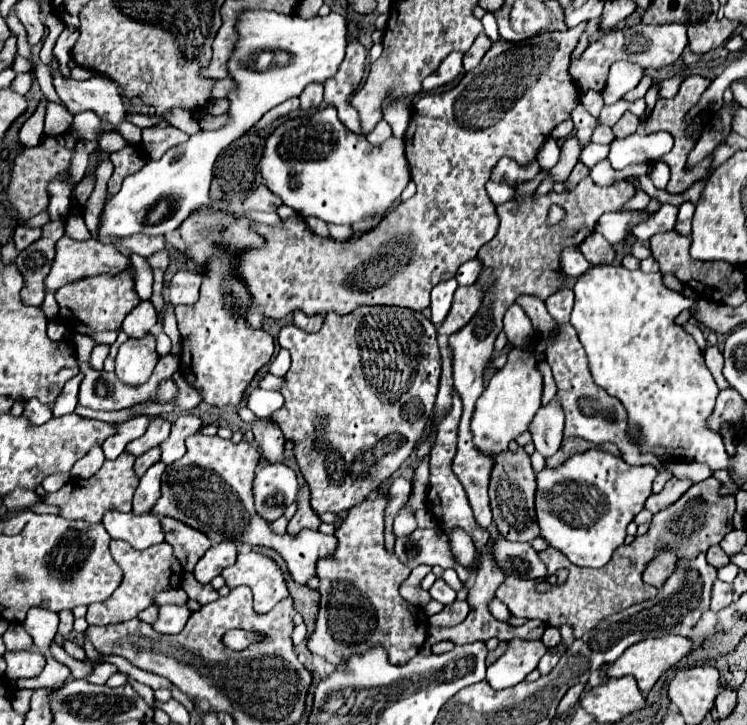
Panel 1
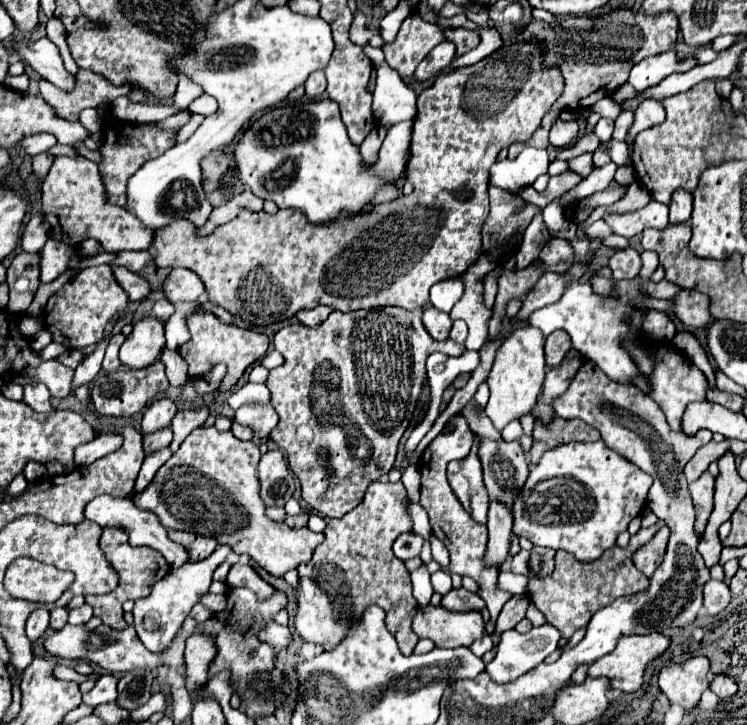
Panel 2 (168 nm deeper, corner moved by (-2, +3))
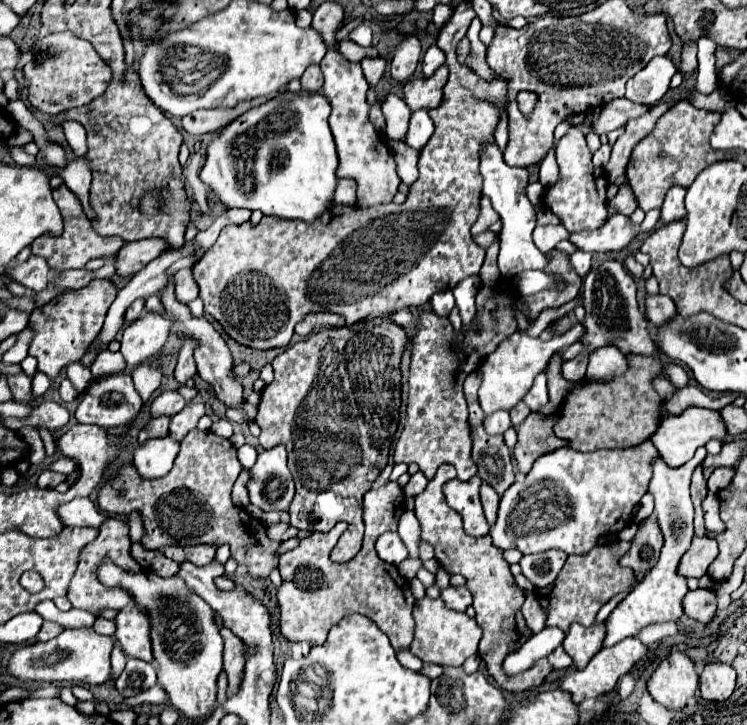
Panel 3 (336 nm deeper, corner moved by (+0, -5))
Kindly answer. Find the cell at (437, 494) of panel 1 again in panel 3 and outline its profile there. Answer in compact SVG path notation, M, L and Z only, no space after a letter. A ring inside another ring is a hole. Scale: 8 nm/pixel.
M442 464L438 468L438 472L434 474L434 478L428 480L428 486L424 488L424 492L414 498L414 512L422 524L422 540L426 540L434 546L436 560L450 576L462 574L466 578L468 590L472 592L472 598L474 598L472 606L476 610L476 622L482 628L482 640L480 640L478 654L486 662L492 678L498 682L500 688L504 688L508 692L526 692L530 688L540 686L544 682L546 674L552 670L552 666L546 660L542 660L542 662L538 662L538 666L532 666L532 670L526 670L514 678L502 674L502 658L510 650L516 650L518 644L526 642L526 638L532 636L532 632L528 630L524 616L520 612L524 594L522 594L520 586L514 582L514 576L510 574L510 568L508 568L510 564L506 562L502 548L492 544L490 534L480 536L480 538L468 536L462 528L460 514L450 510L450 506L446 506L446 500L442 494L442 484L454 476L456 476L456 468L452 464Z

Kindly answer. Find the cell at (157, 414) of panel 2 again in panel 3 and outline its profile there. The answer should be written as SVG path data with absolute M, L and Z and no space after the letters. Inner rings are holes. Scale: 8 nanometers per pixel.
M164 392L160 394L152 406L150 406L150 416L152 418L160 418L160 416L172 416L178 414L182 408L186 406L186 400L178 394L178 392Z

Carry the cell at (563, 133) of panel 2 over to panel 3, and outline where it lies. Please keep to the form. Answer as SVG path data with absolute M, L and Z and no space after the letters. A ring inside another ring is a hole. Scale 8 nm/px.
M570 128L568 134L556 142L554 152L560 168L560 180L546 190L544 206L562 220L562 226L566 226L568 232L578 232L586 228L594 230L602 226L608 218L608 212L606 212L608 178L606 178L606 172L604 172L604 178L600 178L600 174L596 172L592 164L592 152L586 146L584 134L578 128Z

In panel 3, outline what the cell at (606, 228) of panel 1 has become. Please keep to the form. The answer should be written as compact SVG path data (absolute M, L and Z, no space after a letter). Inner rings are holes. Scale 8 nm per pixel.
M536 226L534 230L534 244L540 250L554 250L554 246L562 240L568 240L570 232L564 230L564 226Z

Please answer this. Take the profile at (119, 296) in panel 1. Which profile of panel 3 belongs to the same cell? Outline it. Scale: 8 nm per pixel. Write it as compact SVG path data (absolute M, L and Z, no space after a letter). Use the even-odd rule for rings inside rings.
M92 280L88 286L80 290L64 290L48 304L36 308L30 314L30 326L34 328L36 336L30 344L28 354L36 356L38 370L54 378L64 366L80 362L86 354L86 348L98 336L106 310L110 308L110 302L114 302L116 294L118 290L110 280Z

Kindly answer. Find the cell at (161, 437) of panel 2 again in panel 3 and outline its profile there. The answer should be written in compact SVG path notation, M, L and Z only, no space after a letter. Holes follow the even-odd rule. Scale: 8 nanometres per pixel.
M154 418L154 420L150 420L140 430L140 436L138 436L140 444L144 444L150 438L164 438L168 434L168 422L170 422L170 418Z

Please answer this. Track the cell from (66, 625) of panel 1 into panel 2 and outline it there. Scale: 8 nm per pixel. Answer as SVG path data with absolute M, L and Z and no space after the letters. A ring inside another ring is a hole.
M54 608L50 610L50 628L60 630L68 622L68 610L66 608Z

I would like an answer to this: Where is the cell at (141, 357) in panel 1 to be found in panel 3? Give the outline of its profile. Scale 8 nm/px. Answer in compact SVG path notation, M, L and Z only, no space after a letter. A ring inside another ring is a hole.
M142 314L132 322L122 334L120 354L124 356L128 368L136 368L148 358L156 356L166 344L170 332L170 322L164 314Z

